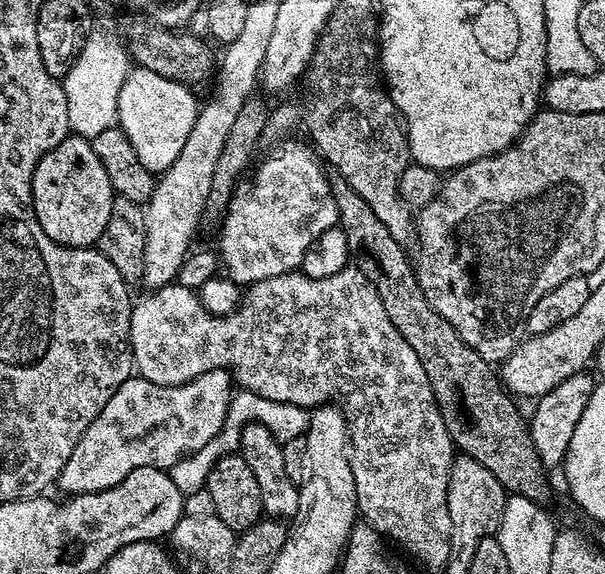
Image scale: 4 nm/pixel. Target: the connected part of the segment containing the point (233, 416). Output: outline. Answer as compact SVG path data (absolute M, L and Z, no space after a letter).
M236 391L231 396L229 403L229 411L225 417L224 426L221 431L208 445L202 447L196 453L184 457L183 460L177 462L170 469L174 483L186 495L192 495L205 488L208 476L212 470L212 464L225 453L234 453L240 447L240 432L248 426L252 421L262 423L266 427L270 427L270 431L282 443L292 443L296 438L296 425L308 425L310 415L296 415L294 413L294 405L290 403L276 403L274 399L266 399L257 393L249 393L247 391Z

